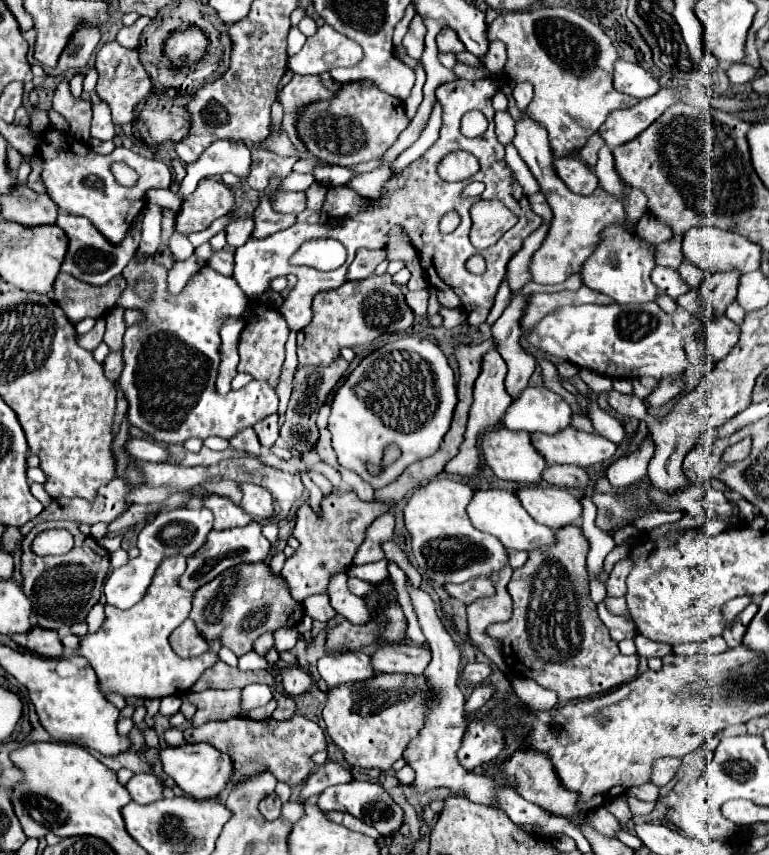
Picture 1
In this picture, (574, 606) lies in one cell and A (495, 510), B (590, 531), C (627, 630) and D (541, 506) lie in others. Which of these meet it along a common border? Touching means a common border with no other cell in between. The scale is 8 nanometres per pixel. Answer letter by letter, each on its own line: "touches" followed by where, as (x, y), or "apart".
A: touches (545, 546)
B: touches (588, 550)
C: touches (605, 625)
D: touches (565, 526)

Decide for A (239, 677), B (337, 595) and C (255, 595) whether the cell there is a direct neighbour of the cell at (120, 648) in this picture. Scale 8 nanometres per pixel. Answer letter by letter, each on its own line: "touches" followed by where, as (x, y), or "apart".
A: touches (202, 674)
B: apart
C: touches (191, 605)

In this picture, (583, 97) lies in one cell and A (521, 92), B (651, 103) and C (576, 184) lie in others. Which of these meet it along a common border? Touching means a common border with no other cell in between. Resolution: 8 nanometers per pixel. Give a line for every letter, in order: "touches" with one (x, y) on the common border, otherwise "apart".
A: touches (532, 91)
B: touches (617, 109)
C: touches (565, 157)

